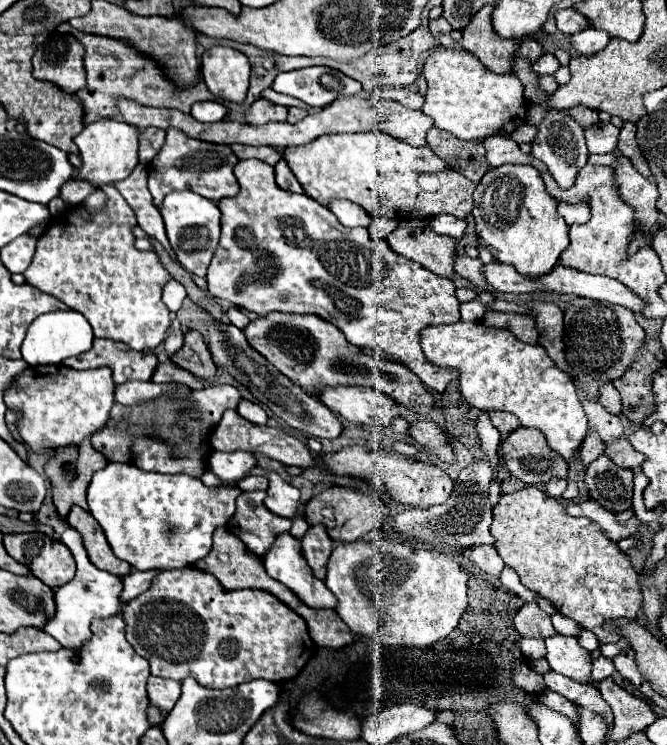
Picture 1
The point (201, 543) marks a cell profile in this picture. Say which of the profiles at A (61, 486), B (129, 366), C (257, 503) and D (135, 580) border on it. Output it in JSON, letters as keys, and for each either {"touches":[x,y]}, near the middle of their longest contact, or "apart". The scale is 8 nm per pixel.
{"A":{"touches":[89,484]},"B":"apart","C":{"touches":[235,508]},"D":{"touches":[146,569]}}

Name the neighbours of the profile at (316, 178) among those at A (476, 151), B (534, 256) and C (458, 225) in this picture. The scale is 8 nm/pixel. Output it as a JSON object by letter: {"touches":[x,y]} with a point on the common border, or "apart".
{"A":{"touches":[449,166]},"B":{"touches":[472,199]},"C":{"touches":[447,213]}}

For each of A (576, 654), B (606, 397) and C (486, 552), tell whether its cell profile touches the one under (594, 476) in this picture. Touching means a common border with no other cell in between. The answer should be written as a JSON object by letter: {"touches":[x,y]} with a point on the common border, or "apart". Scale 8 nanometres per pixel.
{"A":"apart","B":"apart","C":"apart"}

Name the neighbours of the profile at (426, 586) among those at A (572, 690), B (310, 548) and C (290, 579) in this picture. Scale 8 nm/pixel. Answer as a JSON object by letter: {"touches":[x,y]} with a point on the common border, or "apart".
{"A":"apart","B":{"touches":[327,560]},"C":{"touches":[331,593]}}

